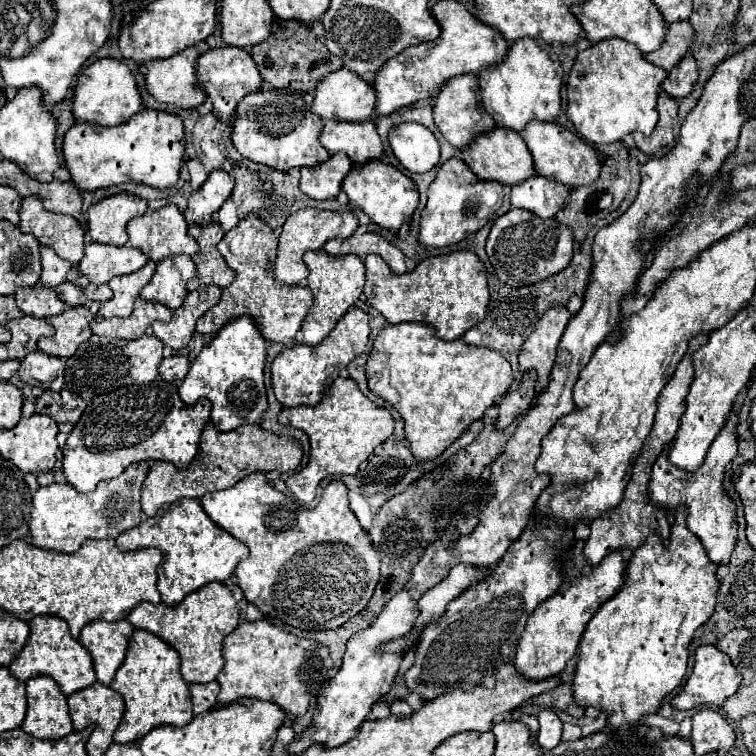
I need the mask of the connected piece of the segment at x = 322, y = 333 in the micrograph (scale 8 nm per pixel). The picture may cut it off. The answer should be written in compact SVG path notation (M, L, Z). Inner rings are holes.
M309 250L305 252L305 264L309 268L309 288L313 292L315 304L311 308L309 318L303 322L303 340L309 346L319 344L343 318L343 314L357 302L363 292L365 284L365 266L357 254L347 256L331 256L323 250Z

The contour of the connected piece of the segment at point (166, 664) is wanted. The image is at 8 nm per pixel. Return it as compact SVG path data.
M135 630L129 642L125 662L121 664L121 668L117 670L111 682L111 688L117 690L125 700L125 716L113 736L115 742L127 744L143 738L147 732L151 732L161 724L183 726L193 718L189 688L179 668L181 668L181 660L177 650L171 650L167 642L163 642L159 636L151 632Z

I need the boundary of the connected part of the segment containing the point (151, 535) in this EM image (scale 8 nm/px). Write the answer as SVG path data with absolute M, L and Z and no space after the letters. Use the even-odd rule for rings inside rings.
M181 498L173 504L165 504L153 518L147 518L139 526L125 530L117 540L119 550L139 550L155 546L163 552L163 566L159 566L157 590L161 600L169 606L181 602L189 592L213 582L227 580L235 566L249 556L247 546L211 522L201 504L193 498Z

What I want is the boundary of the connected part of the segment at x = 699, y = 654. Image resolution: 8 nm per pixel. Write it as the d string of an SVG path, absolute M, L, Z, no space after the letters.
M713 644L699 646L697 652L695 652L693 674L685 682L683 690L671 700L671 706L679 708L679 710L691 710L691 708L697 708L697 706L703 706L703 704L707 704L707 706L721 706L729 696L733 696L737 692L739 682L741 682L741 674L731 664L731 658L727 654L717 650Z

